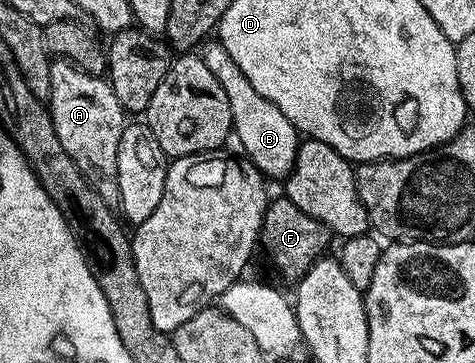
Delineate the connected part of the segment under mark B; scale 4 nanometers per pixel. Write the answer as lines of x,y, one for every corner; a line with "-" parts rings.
238,76
237,93
235,89
235,99
231,100
231,111
233,112
233,133
235,137
241,140
241,145
245,148
244,156
256,167
266,178
281,177
288,178
294,169
297,157
297,148
299,146
299,131
251,83
246,77

